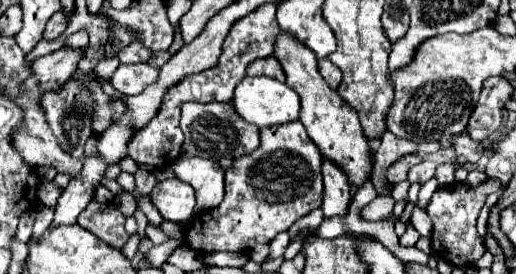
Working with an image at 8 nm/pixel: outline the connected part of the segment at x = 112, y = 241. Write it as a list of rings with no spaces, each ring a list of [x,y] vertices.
[[[90,201],[88,207],[78,217],[78,223],[98,235],[102,241],[106,241],[112,247],[122,247],[128,241],[128,233],[124,229],[124,215],[116,209],[114,203],[99,203]]]

